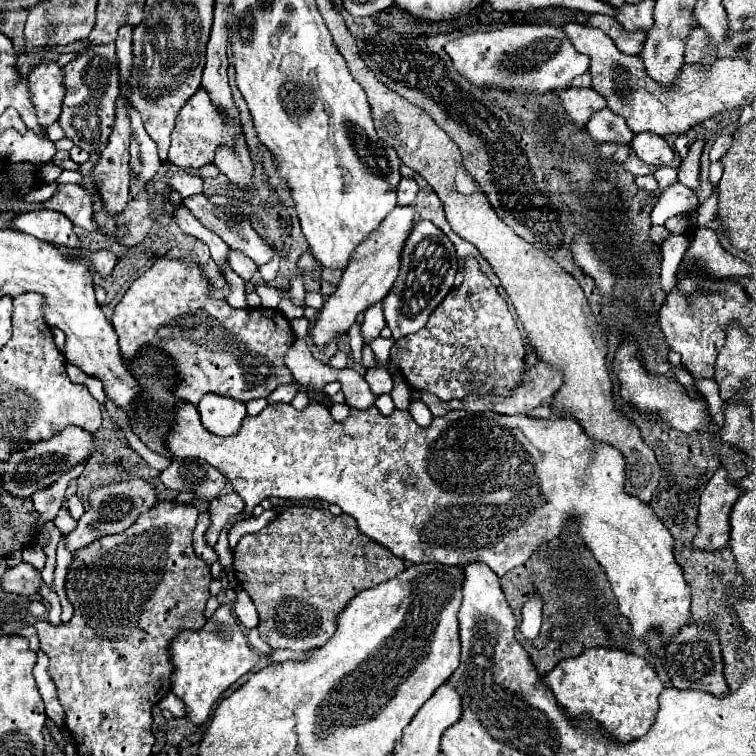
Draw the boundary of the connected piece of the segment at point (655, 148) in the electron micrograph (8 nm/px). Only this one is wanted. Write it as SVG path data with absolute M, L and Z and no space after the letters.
M638 133L630 147L634 149L634 153L648 165L654 167L662 167L662 165L670 165L670 161L674 159L674 149L664 141L664 137L660 135L652 135L652 133Z

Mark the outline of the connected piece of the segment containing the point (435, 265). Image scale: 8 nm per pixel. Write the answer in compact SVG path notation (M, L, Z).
M418 221L404 245L400 275L394 281L390 293L384 297L384 315L394 339L400 339L408 333L416 333L420 327L426 325L430 313L452 289L456 273L458 259L452 241L434 223Z

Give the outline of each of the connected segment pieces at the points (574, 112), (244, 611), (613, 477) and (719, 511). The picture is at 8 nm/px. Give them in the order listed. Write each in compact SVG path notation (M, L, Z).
M564 89L558 93L560 105L564 107L566 119L574 123L576 129L586 127L588 119L592 117L592 113L600 111L606 107L606 101L602 95L598 95L594 89Z
M234 587L236 589L236 595L238 595L238 601L234 603L234 615L240 619L240 623L248 629L256 627L258 625L258 613L256 613L256 607L252 605L252 599L248 597L248 593L242 589L242 587Z
M190 403L180 405L176 409L176 423L168 435L168 451L176 457L194 457L194 459L206 459L210 465L214 465L216 469L220 469L220 473L224 473L228 477L228 481L232 487L246 503L244 513L240 515L240 521L248 521L252 517L252 509L256 505L260 505L262 499L266 497L280 497L280 499L326 499L328 503L334 503L338 507L342 507L344 513L352 515L358 521L358 529L368 535L372 541L384 545L386 549L390 549L396 557L412 561L412 563L422 563L422 561L440 561L446 565L470 565L472 561L480 561L484 565L488 565L498 577L502 577L504 573L508 573L510 569L524 565L528 561L528 557L532 555L532 551L544 543L544 541L554 541L556 537L560 537L566 527L570 523L578 525L578 535L582 539L582 543L592 551L592 555L596 557L596 561L602 565L612 591L618 599L618 609L620 613L630 621L632 633L638 641L644 641L646 635L650 631L656 631L662 639L662 649L666 645L672 643L672 639L676 639L676 633L690 625L690 585L684 581L684 573L680 569L680 565L674 561L672 555L672 547L674 547L674 539L670 535L670 531L664 527L664 523L660 521L660 517L654 513L654 509L650 505L646 505L644 501L640 501L638 497L630 495L624 489L624 481L626 481L626 461L624 455L602 441L594 441L592 437L588 437L584 433L584 429L578 425L578 421L574 419L560 419L560 417L552 417L552 419L534 419L528 415L500 415L500 413L492 413L492 411L482 411L482 413L470 413L464 409L456 409L444 417L434 417L430 427L420 427L412 421L408 411L400 411L396 409L390 417L382 415L378 411L378 407L368 407L366 411L354 409L350 407L350 415L344 421L334 421L330 411L320 405L320 403L310 403L306 409L298 411L292 405L268 405L260 415L252 417L244 417L242 427L236 435L232 437L218 437L214 433L210 433L198 415L198 409Z
M718 469L702 491L698 507L698 533L692 539L696 549L720 551L730 541L730 509L740 489L728 483L726 471Z

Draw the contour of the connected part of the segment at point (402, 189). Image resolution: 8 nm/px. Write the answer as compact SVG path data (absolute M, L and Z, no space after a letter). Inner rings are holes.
M402 177L396 193L398 193L398 205L412 205L414 203L414 197L418 193L418 185L410 177Z

